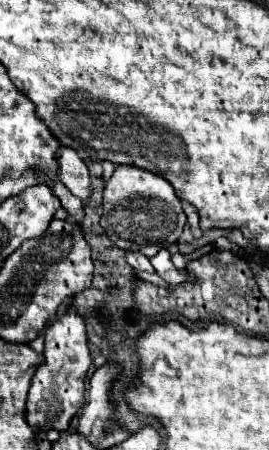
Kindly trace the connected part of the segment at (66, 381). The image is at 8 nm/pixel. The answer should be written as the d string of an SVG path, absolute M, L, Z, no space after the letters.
M68 306L66 314L48 326L44 338L44 362L38 366L34 382L30 386L26 422L38 428L38 432L44 428L68 430L72 416L76 416L84 404L84 378L92 362L86 346L86 328L82 326L82 318L78 318L78 314L74 314L74 310Z

